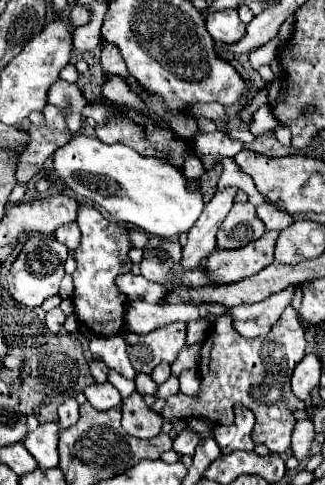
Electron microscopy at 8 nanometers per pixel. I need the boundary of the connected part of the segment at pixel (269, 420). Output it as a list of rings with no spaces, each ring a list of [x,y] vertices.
[[[288,306],[280,320],[272,326],[266,336],[254,340],[242,338],[234,328],[230,316],[220,316],[212,332],[202,344],[200,352],[200,392],[198,396],[186,396],[182,392],[166,398],[166,404],[160,412],[164,420],[170,418],[204,418],[212,424],[232,424],[234,422],[234,404],[240,402],[250,408],[256,416],[256,426],[252,430],[252,440],[256,444],[266,444],[270,452],[284,454],[290,448],[290,432],[294,428],[294,412],[306,410],[306,402],[298,400],[290,388],[290,376],[296,364],[306,354],[304,328],[298,320],[298,312]]]

